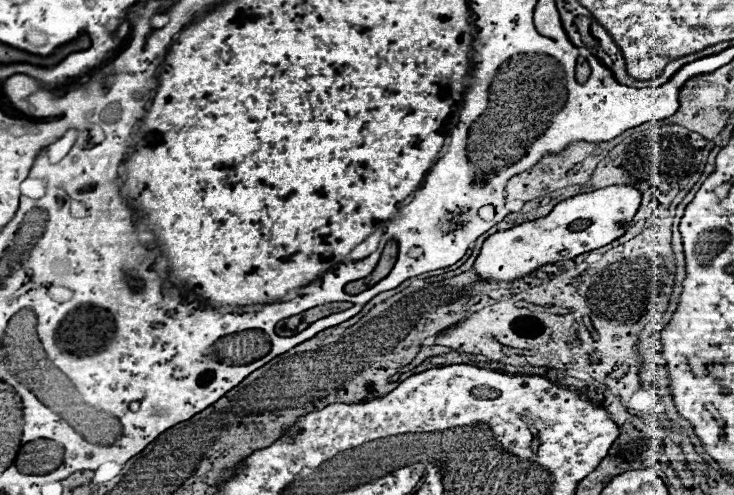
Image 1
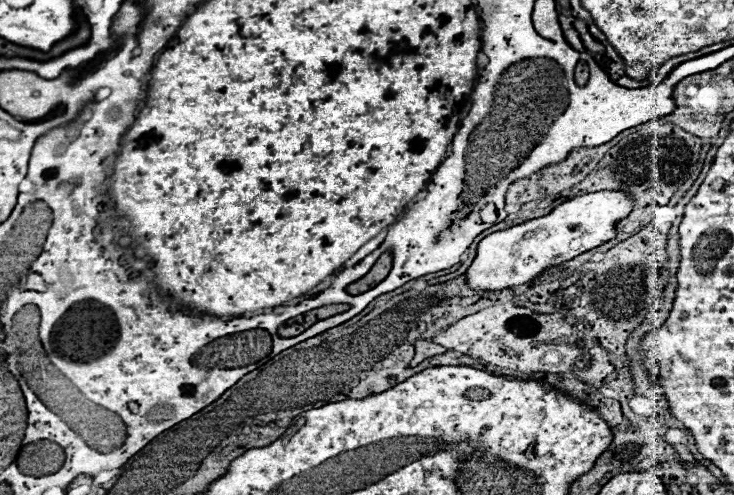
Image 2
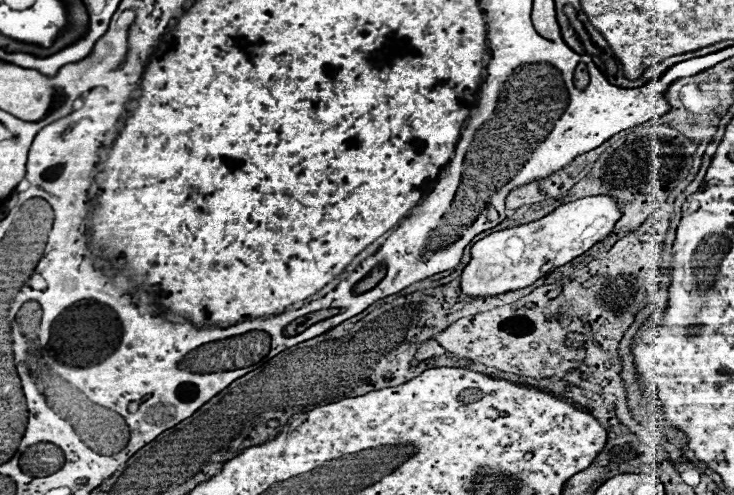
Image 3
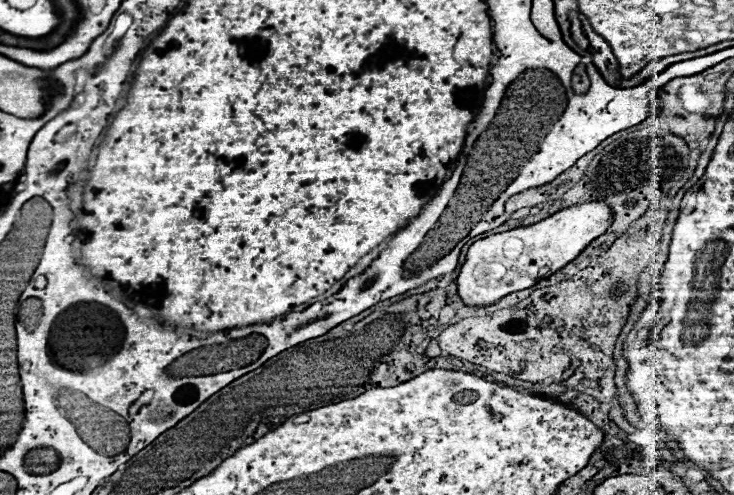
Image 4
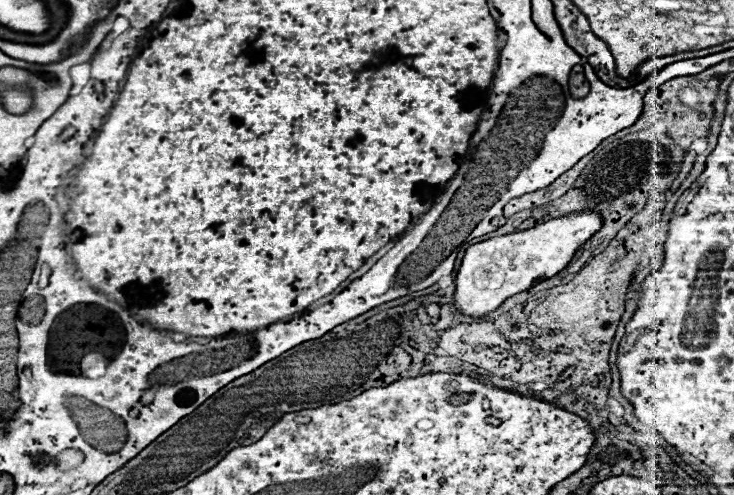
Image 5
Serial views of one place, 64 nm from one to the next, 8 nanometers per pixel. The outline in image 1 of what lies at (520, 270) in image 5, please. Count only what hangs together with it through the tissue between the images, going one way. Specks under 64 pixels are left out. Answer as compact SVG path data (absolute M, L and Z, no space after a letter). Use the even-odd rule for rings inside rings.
M606 186L594 192L576 194L556 204L554 210L538 220L524 222L510 230L500 230L482 244L480 256L476 258L474 270L480 274L480 280L496 280L510 282L534 272L542 264L552 264L558 260L572 260L578 254L602 248L614 240L618 240L626 232L626 224L634 218L638 206L642 202L642 194L636 186ZM578 220L586 220L588 226L574 230Z

